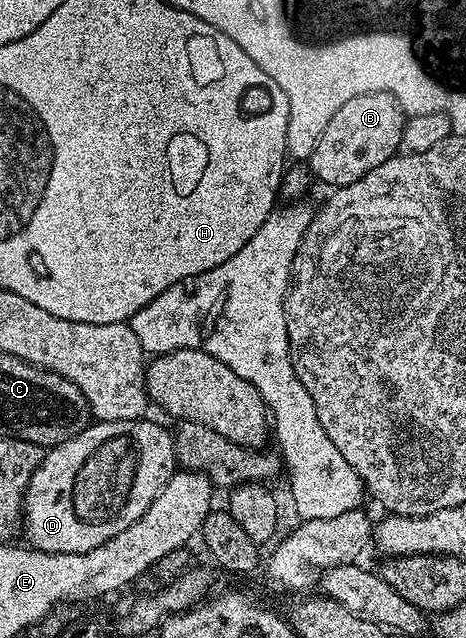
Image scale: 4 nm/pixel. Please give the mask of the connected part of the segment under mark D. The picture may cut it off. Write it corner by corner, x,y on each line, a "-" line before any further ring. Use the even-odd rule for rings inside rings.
149,417
118,418
114,422
91,421
89,426
85,426
76,436
61,442
59,446
49,447
42,455
42,464
35,470
32,480
24,487
24,501
22,504
22,520
24,523
24,538
33,549
42,550
46,554
83,554
92,548
100,548
104,540
112,540
116,532
124,532
128,524
140,520
144,512
156,500
156,496
168,484
168,480
176,473
176,459
174,457
174,436
169,429
165,430
158,422
149,422

